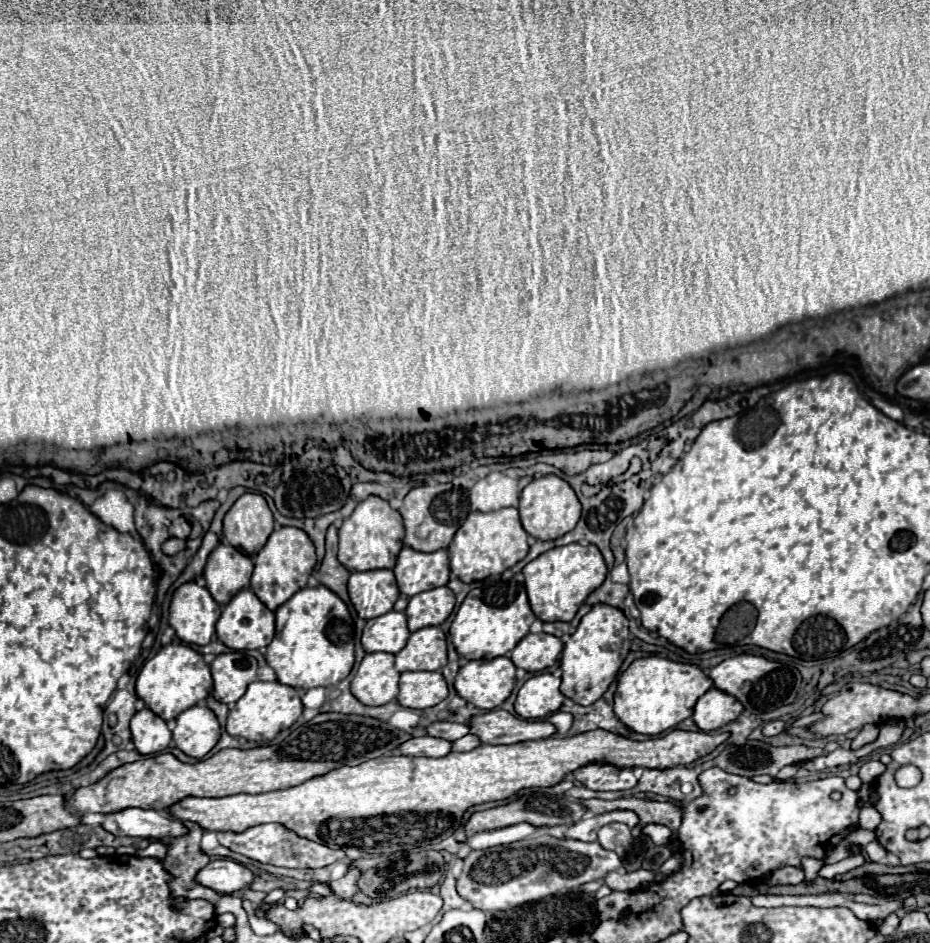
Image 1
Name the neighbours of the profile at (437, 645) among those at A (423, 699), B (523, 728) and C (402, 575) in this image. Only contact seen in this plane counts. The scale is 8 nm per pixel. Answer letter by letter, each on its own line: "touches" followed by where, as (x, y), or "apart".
A: touches (420, 670)
B: apart
C: apart

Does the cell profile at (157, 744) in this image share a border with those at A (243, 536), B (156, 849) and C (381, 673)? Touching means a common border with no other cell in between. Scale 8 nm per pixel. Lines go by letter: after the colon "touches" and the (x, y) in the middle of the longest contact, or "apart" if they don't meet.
A: apart
B: apart
C: apart

